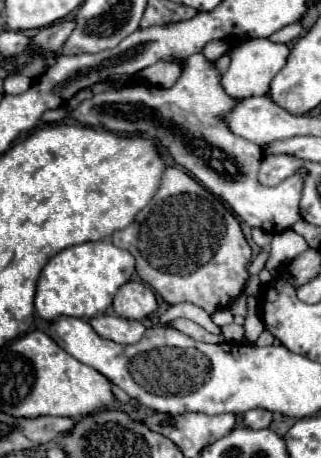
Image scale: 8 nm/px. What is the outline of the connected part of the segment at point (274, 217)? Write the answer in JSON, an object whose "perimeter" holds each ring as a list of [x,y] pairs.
{"perimeter":[[[195,53],[191,59],[183,61],[183,73],[173,87],[161,89],[155,85],[133,85],[119,91],[105,91],[69,111],[69,117],[83,125],[103,127],[113,133],[141,133],[157,137],[159,145],[167,147],[177,165],[187,169],[207,191],[227,201],[237,217],[249,227],[257,227],[267,233],[291,229],[301,219],[299,199],[305,169],[285,179],[281,185],[263,187],[257,179],[261,163],[259,145],[233,135],[219,119],[219,115],[229,111],[233,105],[235,99],[223,91],[221,73],[215,63],[203,53]]]}

